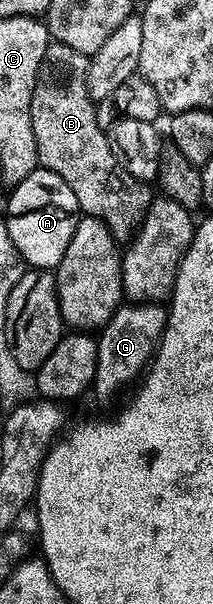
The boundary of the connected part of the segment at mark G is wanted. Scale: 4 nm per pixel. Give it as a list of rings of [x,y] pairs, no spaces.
[[[123,303],[108,324],[102,326],[96,337],[96,375],[92,386],[92,393],[100,400],[112,400],[129,381],[137,382],[147,372],[166,331],[167,312],[162,303]]]

